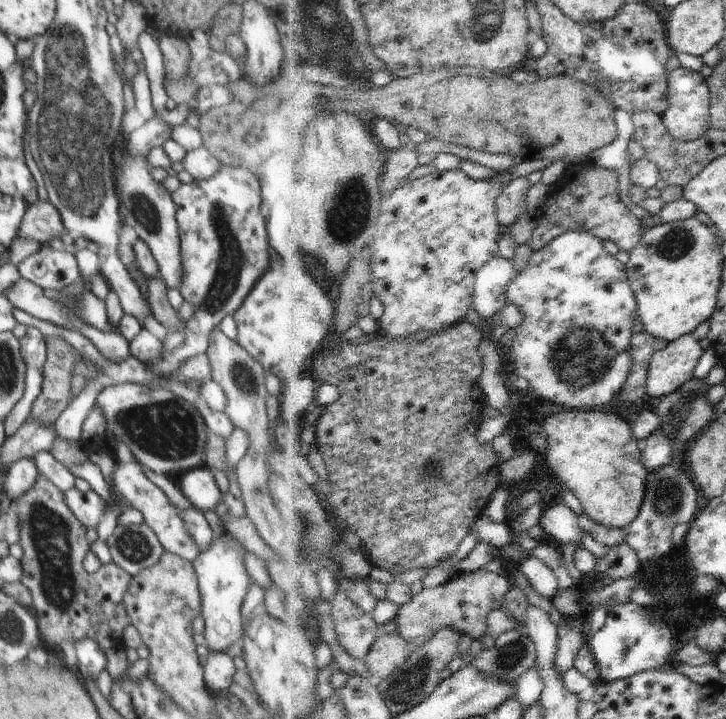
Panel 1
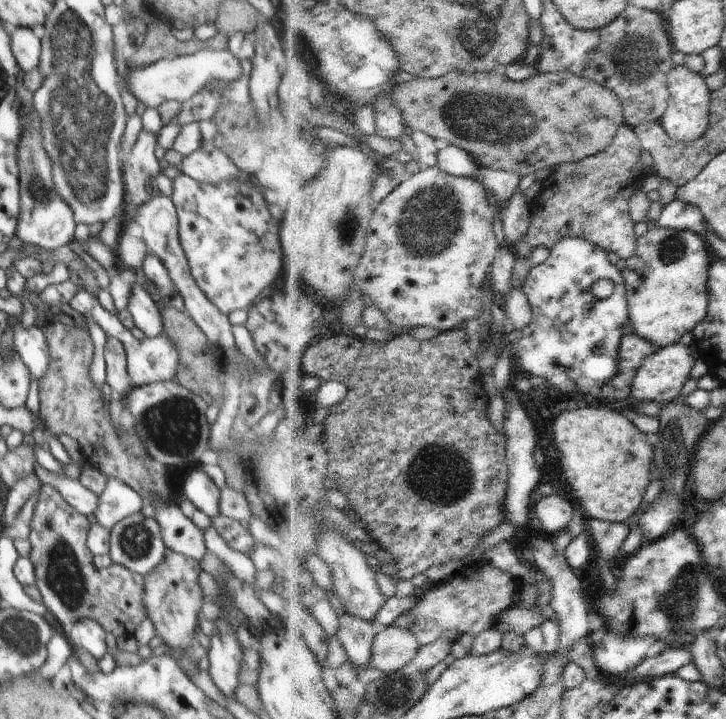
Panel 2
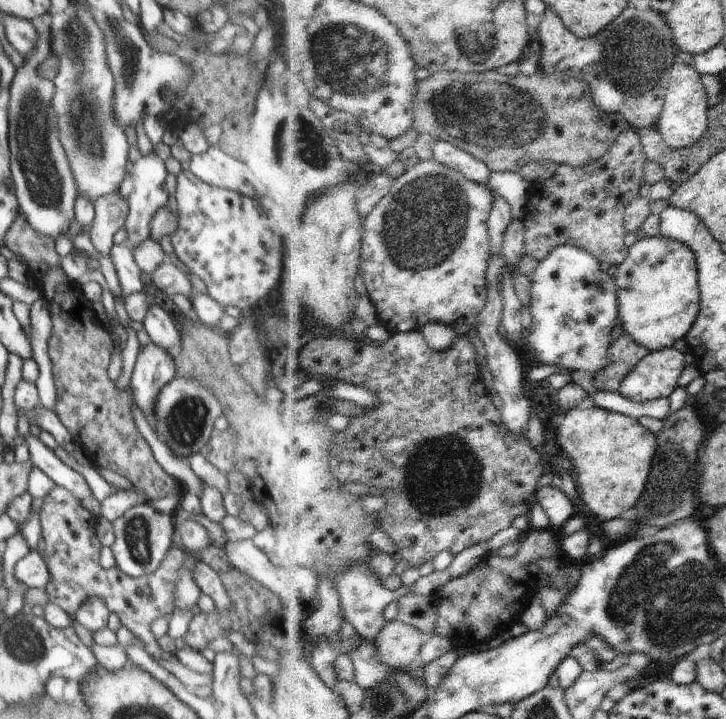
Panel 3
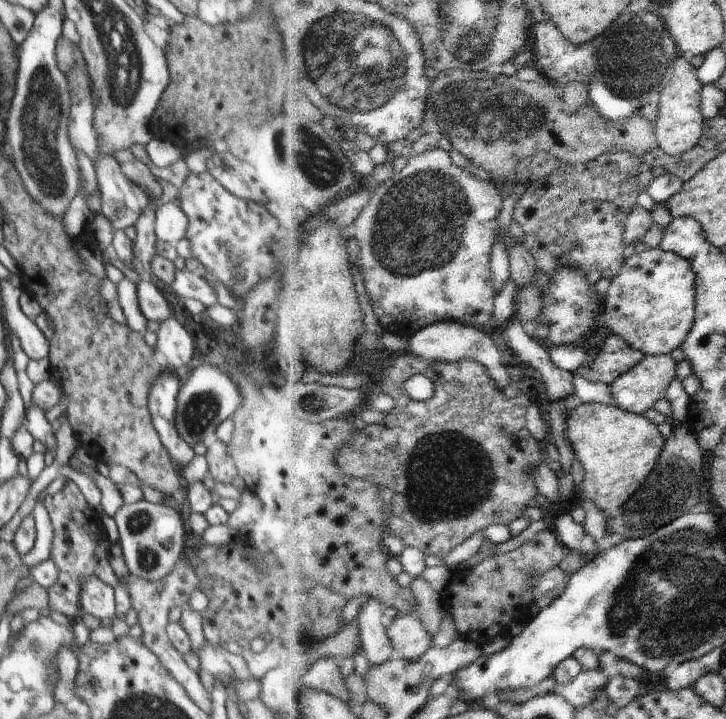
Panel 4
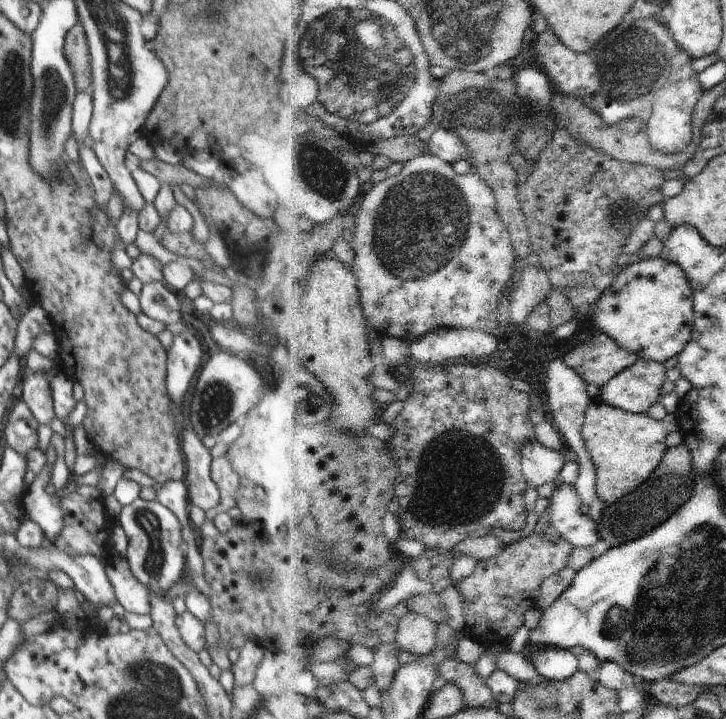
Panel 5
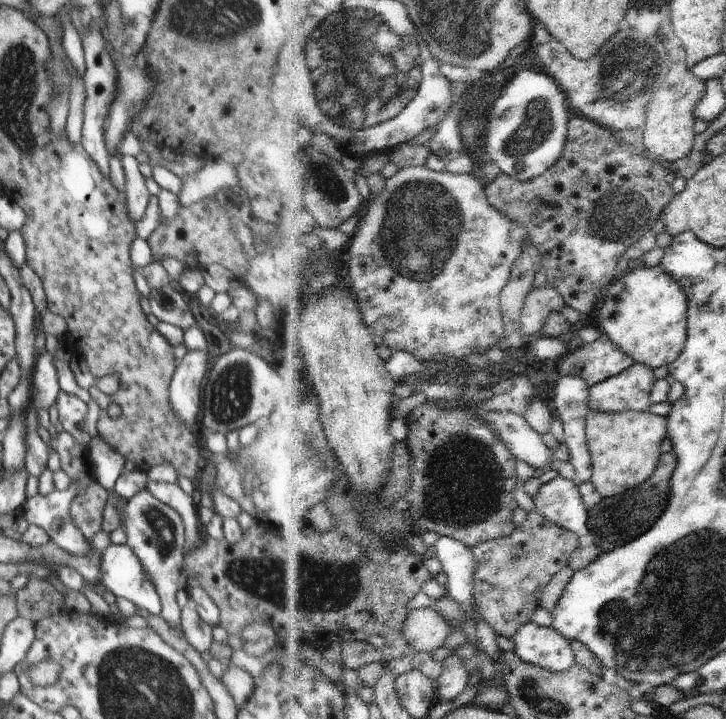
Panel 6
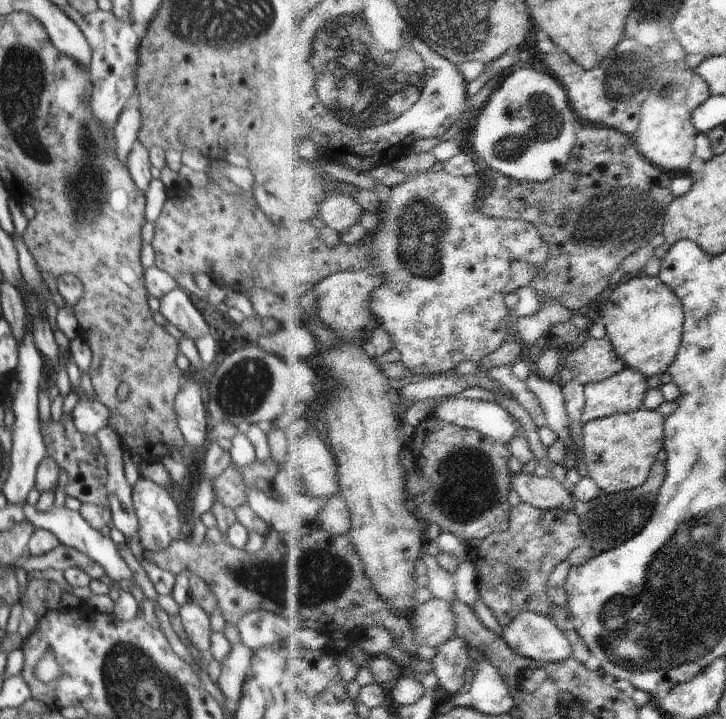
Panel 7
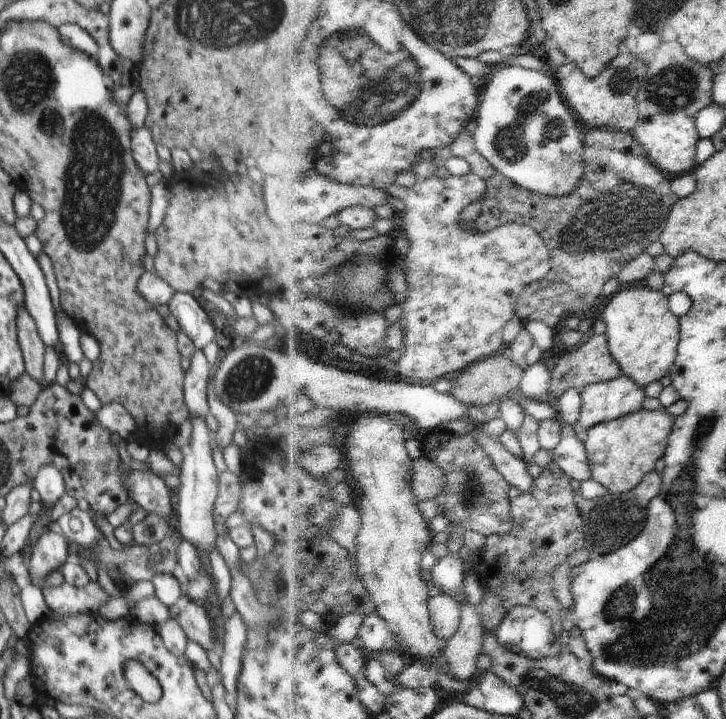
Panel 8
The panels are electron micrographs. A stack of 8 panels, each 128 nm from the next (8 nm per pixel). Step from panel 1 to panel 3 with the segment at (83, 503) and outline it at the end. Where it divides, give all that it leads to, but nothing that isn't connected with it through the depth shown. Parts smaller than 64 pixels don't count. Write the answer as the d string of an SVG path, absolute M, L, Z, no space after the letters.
M28 433L25 435L25 442L29 448L30 460L32 466L42 469L56 485L68 489L73 495L76 495L80 502L91 492L86 480L76 470L68 467L60 458L50 449L39 436Z

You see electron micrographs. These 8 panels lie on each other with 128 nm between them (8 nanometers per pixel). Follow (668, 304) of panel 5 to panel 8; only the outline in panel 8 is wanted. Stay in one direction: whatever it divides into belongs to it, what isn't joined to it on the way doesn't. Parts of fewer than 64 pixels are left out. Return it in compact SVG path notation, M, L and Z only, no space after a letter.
M628 287L623 289L610 301L602 315L607 324L606 335L610 341L610 350L618 360L624 375L633 378L642 388L648 388L654 382L670 376L673 366L677 364L681 346L681 318L670 308L669 294L650 287Z

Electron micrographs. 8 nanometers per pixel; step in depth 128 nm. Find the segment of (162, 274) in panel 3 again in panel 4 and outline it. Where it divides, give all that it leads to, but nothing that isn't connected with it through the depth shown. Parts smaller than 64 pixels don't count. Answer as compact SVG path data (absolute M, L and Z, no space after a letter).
M177 270L174 282L170 285L178 298L185 300L194 298L200 300L206 307L218 300L218 293L200 271Z

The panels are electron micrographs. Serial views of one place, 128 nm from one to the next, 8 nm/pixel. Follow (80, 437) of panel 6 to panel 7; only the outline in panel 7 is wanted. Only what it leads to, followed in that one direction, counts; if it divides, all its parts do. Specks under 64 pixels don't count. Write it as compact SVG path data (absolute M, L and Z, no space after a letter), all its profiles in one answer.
M79 400L71 413L76 428L85 435L95 435L109 424L109 410L98 400Z

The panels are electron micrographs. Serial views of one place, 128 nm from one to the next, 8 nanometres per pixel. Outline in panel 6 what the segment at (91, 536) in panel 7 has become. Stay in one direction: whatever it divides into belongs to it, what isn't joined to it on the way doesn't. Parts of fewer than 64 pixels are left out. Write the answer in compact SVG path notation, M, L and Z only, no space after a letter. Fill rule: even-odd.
M72 479L64 494L40 495L39 492L22 506L22 515L32 525L48 533L51 541L71 555L88 555L93 552L91 540L75 524L71 515L71 502L77 494ZM110 543L99 556L100 585L114 596L132 602L151 615L160 615L162 605L155 586L146 578L144 568L128 543Z

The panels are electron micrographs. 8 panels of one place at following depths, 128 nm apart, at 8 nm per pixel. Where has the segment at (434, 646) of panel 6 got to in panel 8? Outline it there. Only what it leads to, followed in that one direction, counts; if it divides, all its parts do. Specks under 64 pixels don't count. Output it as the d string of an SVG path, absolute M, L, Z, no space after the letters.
M439 593L430 598L428 610L436 636L448 642L461 628L463 606L447 593Z

